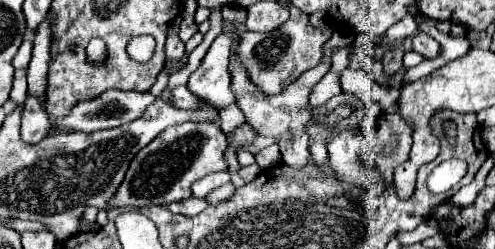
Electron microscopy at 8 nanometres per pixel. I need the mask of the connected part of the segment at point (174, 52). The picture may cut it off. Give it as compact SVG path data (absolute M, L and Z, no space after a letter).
M174 22L168 30L166 40L166 60L174 64L174 70L178 70L178 58L184 54L184 42L178 38L178 22Z

